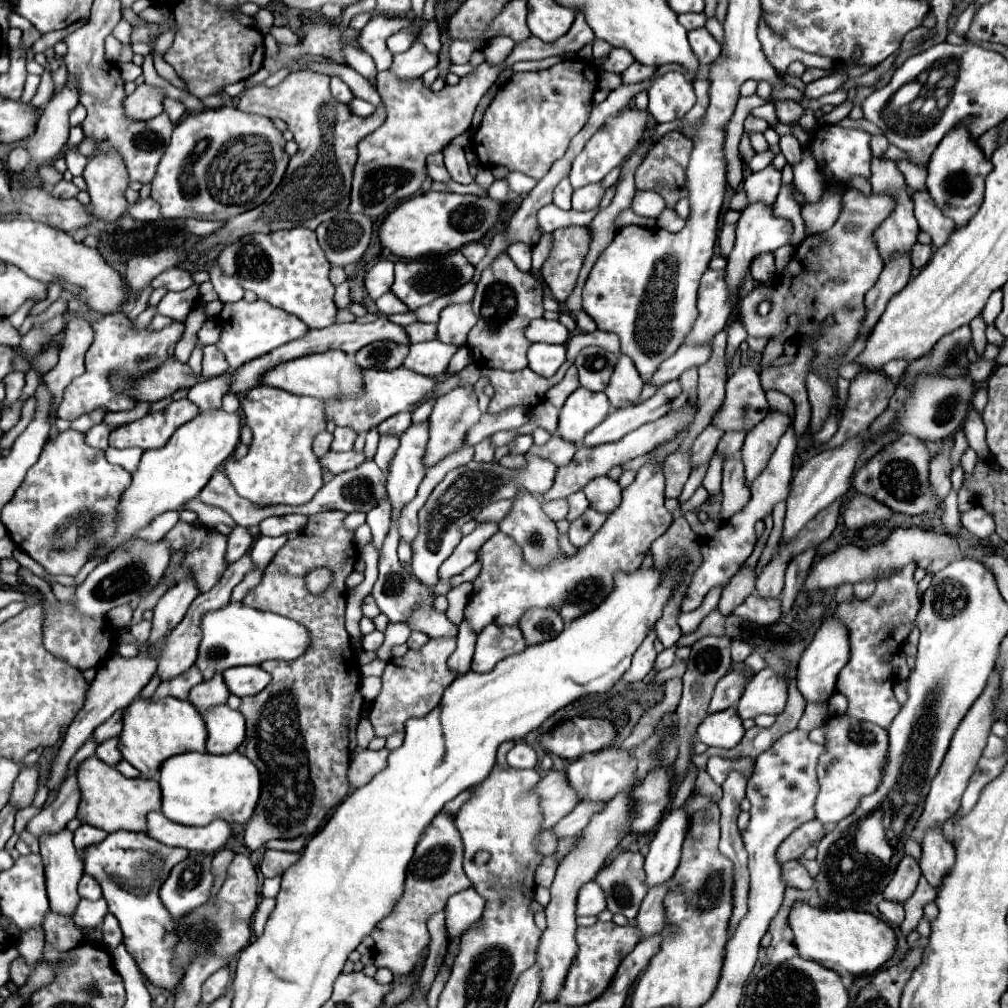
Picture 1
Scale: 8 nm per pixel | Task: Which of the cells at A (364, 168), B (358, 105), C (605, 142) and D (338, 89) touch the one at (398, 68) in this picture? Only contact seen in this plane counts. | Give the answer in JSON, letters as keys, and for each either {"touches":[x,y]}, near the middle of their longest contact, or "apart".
{"A":{"touches":[403,78]},"B":"apart","C":"apart","D":"apart"}

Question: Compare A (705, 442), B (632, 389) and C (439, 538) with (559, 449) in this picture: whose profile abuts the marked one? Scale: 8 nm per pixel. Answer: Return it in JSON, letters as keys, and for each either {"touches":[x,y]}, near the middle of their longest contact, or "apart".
{"A":"apart","B":"apart","C":{"touches":[544,457]}}

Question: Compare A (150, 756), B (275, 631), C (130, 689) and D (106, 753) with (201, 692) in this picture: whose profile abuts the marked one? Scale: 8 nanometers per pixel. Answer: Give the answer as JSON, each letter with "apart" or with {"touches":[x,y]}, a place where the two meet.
{"A":{"touches":[194,707]},"B":{"touches":[213,674]},"C":"apart","D":"apart"}

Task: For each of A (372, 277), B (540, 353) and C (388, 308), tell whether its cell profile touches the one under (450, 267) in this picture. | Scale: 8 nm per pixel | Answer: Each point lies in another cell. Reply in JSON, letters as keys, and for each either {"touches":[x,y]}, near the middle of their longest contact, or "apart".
{"A":{"touches":[393,275]},"B":"apart","C":{"touches":[400,299]}}

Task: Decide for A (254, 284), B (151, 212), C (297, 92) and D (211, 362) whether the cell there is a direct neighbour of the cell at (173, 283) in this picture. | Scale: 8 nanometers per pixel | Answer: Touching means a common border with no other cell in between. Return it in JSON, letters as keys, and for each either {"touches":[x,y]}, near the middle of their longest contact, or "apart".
{"A":"apart","B":"apart","C":{"touches":[162,272]},"D":"apart"}

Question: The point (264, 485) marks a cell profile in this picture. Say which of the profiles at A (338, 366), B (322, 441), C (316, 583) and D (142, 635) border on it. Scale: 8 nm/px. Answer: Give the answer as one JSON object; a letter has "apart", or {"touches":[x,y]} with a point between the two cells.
{"A":{"touches":[292,392]},"B":{"touches":[313,442]},"C":"apart","D":"apart"}

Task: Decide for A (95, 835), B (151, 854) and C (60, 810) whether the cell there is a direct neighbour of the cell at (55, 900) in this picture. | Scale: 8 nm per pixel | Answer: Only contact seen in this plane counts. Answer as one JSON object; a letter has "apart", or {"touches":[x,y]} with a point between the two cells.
{"A":{"touches":[74,845]},"B":{"touches":[82,864]},"C":{"touches":[52,833]}}

